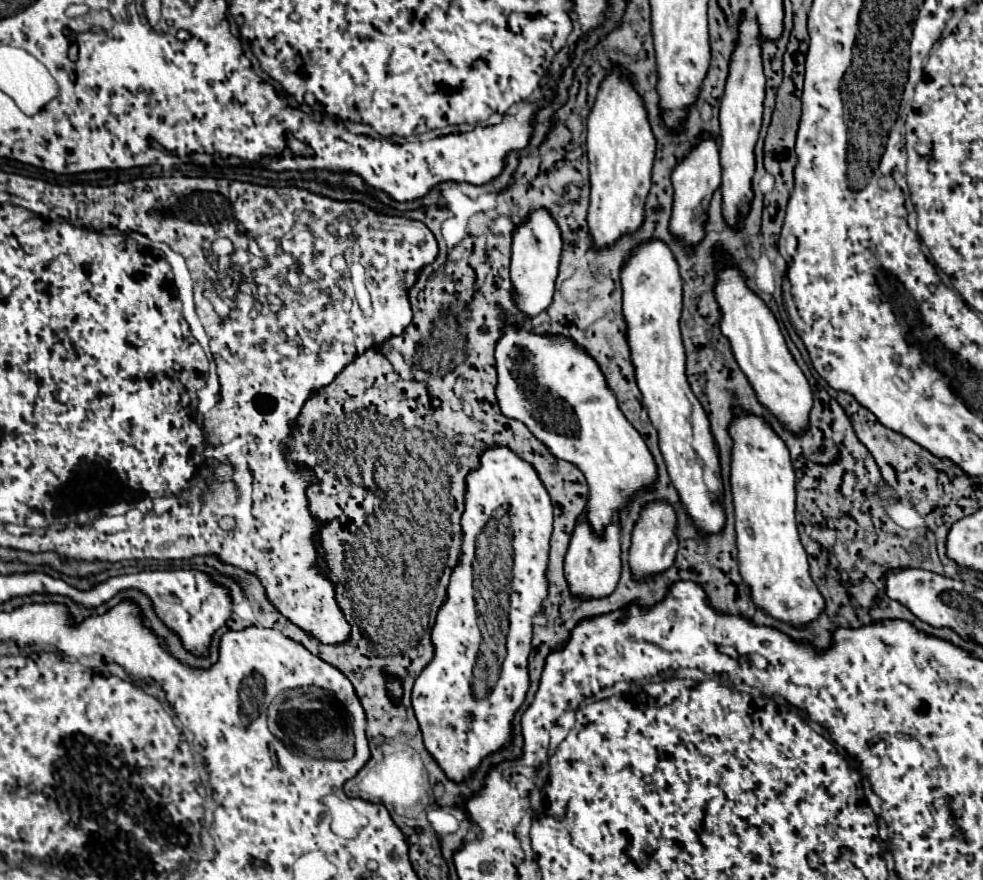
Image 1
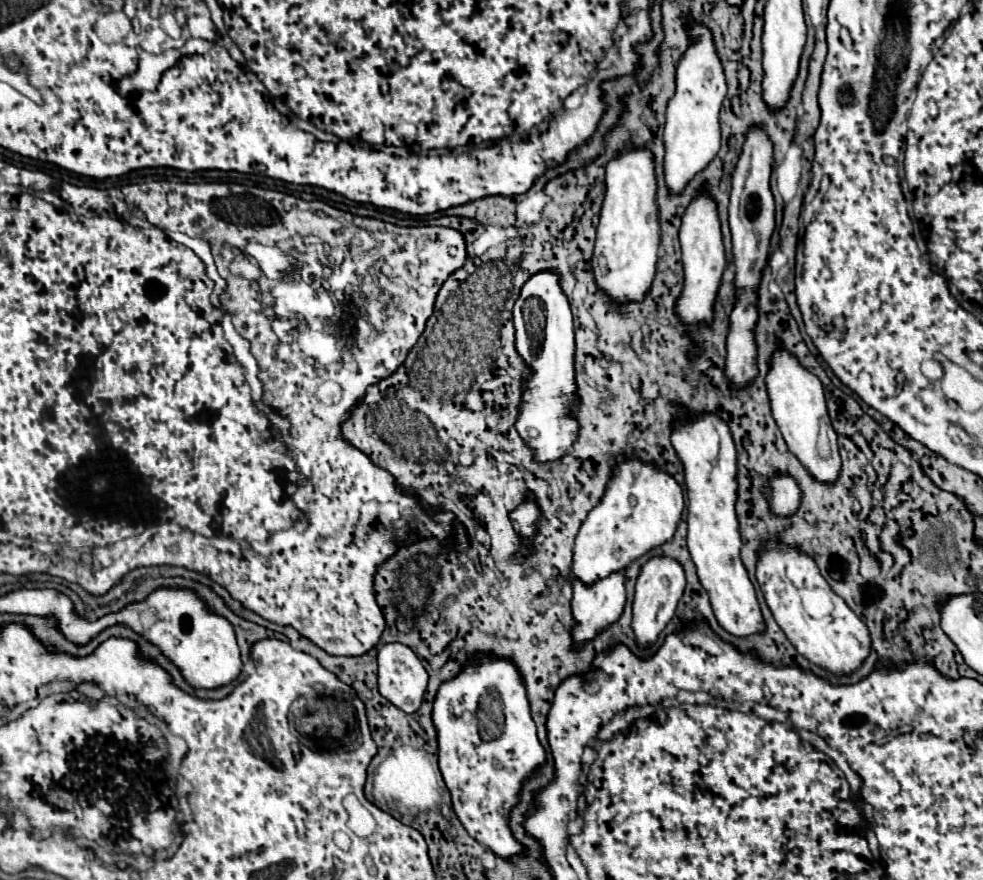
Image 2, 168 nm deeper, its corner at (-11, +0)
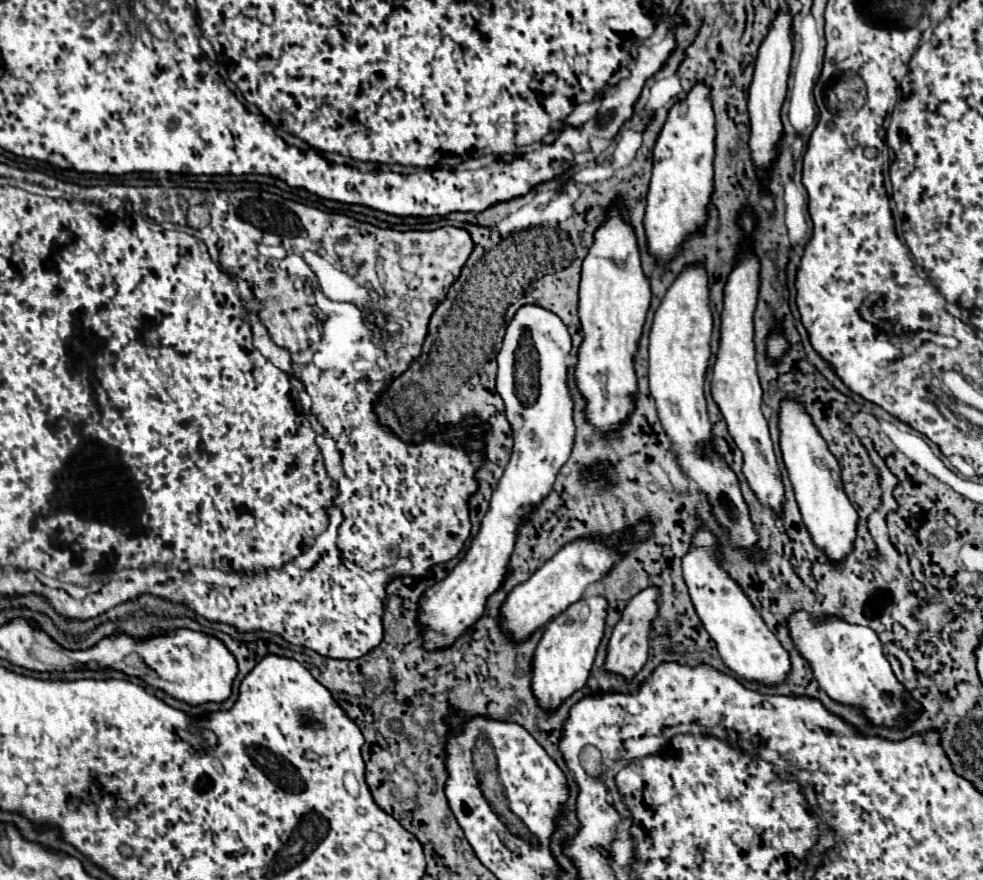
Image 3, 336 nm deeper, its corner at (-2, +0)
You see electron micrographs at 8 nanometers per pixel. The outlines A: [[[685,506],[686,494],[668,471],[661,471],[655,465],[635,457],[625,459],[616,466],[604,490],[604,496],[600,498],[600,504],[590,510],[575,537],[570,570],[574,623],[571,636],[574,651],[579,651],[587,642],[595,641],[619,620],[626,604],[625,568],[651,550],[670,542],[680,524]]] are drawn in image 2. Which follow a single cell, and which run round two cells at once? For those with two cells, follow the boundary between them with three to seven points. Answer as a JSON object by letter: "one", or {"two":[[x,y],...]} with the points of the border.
{"A":{"two":[[623,571],[614,571],[589,585],[578,579],[571,580]]}}

